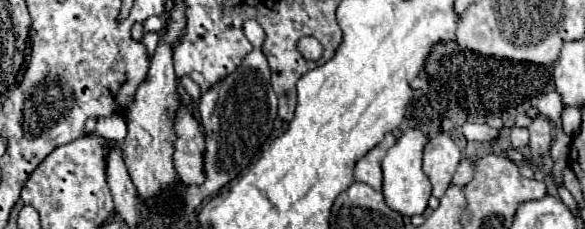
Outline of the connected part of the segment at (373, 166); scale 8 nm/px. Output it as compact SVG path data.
M386 134L384 140L374 146L364 158L360 158L356 162L356 168L354 168L354 180L358 182L364 182L368 186L372 186L374 190L380 190L382 186L382 170L380 170L380 162L384 158L384 154L396 144L396 138L394 134Z

